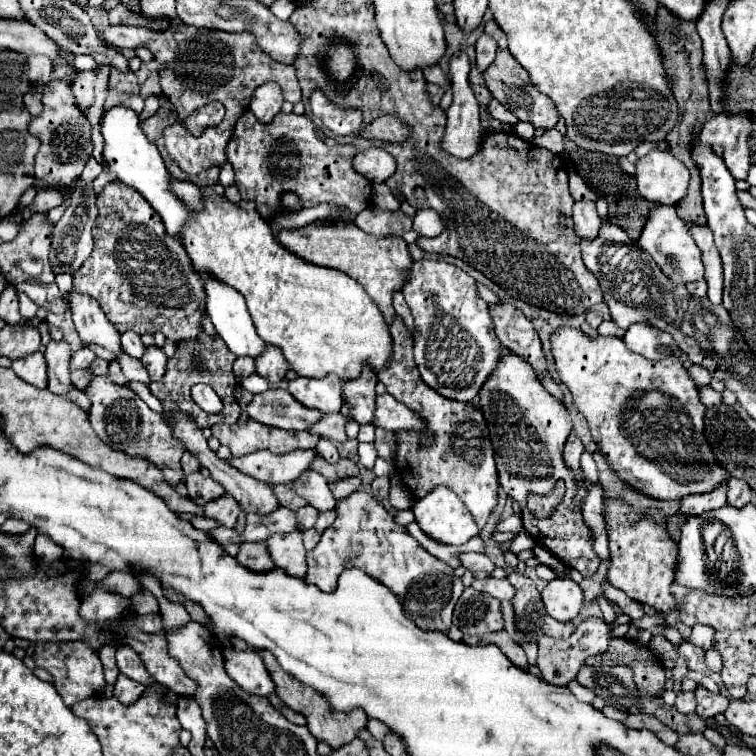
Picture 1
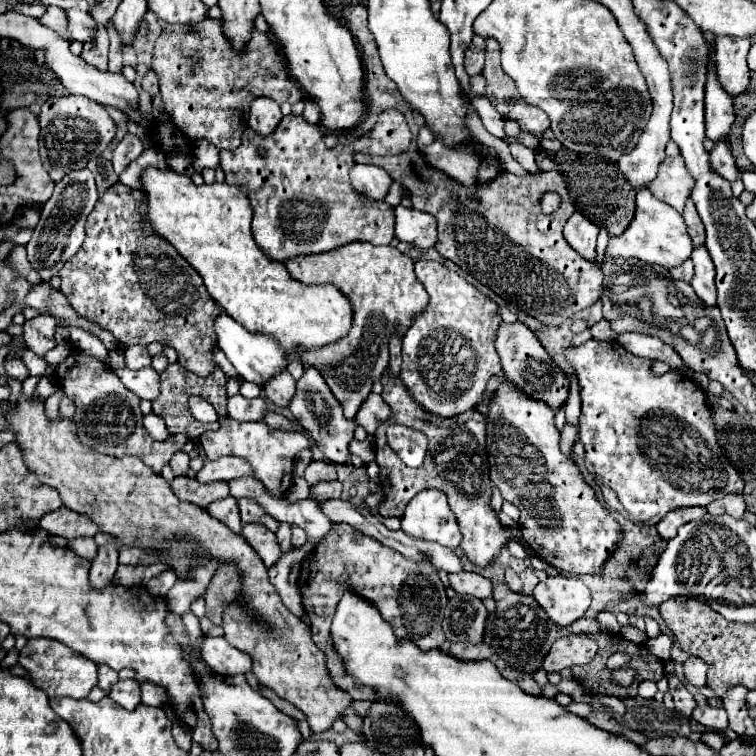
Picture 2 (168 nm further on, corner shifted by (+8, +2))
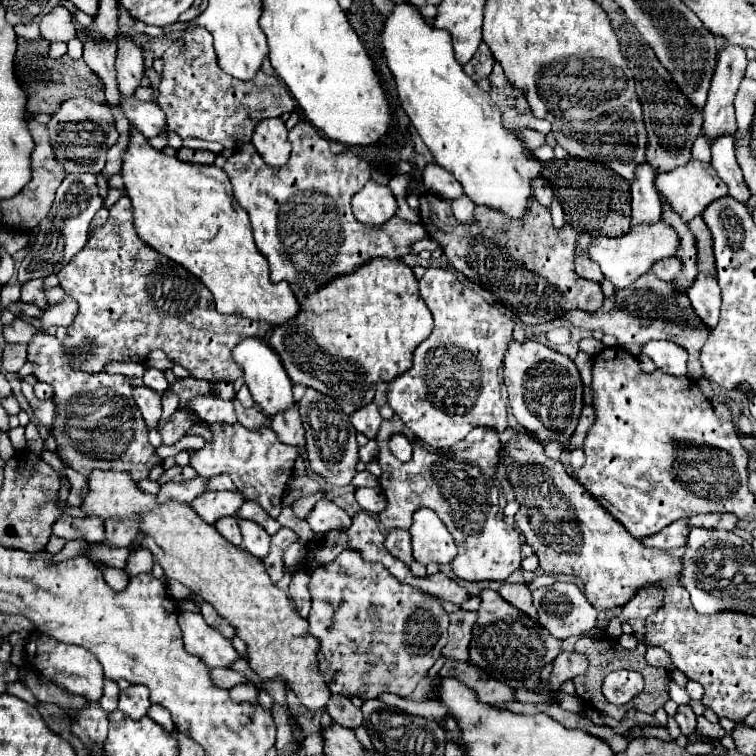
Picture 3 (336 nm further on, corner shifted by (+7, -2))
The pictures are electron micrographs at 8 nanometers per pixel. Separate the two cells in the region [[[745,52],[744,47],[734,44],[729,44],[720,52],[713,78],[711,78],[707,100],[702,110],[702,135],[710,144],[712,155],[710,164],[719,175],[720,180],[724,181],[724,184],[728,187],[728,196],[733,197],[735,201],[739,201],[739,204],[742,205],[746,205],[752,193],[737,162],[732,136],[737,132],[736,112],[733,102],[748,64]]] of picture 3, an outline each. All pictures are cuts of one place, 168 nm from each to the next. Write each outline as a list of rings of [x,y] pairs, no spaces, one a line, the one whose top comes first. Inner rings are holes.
[[[729,44],[718,55],[713,78],[711,78],[707,94],[707,100],[702,110],[702,135],[705,136],[708,144],[714,144],[714,141],[719,140],[719,137],[733,136],[737,132],[736,112],[733,102],[748,64],[745,52],[744,47]]]
[[[732,136],[719,137],[714,144],[710,144],[710,150],[710,164],[728,187],[728,196],[746,205],[752,193],[737,162]]]

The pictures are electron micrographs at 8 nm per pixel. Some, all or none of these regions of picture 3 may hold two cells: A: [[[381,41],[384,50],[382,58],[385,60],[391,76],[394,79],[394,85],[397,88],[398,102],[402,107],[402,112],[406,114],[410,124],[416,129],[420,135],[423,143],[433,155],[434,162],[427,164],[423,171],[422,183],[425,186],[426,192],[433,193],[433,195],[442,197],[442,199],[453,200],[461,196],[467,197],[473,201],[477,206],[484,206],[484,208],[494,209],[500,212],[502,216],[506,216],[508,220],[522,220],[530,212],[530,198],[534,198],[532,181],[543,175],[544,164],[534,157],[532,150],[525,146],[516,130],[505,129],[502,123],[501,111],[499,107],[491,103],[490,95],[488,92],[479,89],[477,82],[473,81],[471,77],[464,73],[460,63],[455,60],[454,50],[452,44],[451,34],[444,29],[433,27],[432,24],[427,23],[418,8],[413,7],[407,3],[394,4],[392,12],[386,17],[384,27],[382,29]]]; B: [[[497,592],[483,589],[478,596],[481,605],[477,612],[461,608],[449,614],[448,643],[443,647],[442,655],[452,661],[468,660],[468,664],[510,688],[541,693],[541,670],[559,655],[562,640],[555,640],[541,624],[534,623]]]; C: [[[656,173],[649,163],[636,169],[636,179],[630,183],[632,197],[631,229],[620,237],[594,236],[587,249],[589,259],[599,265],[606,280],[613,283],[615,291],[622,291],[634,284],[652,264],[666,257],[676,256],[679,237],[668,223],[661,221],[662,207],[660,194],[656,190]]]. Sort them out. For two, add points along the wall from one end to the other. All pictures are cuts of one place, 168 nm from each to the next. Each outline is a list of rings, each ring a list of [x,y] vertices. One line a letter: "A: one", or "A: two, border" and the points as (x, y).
A: two, border (434, 162), (459, 183), (464, 193)
B: two, border (476, 612), (467, 645), (468, 659)
C: two, border (660, 220), (652, 224), (638, 224), (632, 228)

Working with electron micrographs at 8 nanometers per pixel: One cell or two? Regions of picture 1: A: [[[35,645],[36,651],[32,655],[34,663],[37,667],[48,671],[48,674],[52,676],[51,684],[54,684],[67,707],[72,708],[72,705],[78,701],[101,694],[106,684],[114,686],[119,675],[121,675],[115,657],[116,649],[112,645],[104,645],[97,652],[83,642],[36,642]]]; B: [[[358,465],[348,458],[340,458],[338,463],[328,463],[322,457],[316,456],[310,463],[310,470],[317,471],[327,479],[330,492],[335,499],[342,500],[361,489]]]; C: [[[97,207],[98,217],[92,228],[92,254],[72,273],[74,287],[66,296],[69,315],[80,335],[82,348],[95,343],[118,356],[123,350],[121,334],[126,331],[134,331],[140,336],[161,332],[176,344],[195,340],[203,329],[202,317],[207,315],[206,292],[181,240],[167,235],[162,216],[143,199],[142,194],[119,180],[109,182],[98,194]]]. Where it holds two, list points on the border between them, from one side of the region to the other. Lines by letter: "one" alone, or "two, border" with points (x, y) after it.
A: two, border (97, 651), (104, 673), (104, 680), (107, 683)
B: two, border (357, 476), (345, 476), (329, 484)
C: two, border (72, 290), (89, 294), (97, 302), (105, 317), (121, 333)

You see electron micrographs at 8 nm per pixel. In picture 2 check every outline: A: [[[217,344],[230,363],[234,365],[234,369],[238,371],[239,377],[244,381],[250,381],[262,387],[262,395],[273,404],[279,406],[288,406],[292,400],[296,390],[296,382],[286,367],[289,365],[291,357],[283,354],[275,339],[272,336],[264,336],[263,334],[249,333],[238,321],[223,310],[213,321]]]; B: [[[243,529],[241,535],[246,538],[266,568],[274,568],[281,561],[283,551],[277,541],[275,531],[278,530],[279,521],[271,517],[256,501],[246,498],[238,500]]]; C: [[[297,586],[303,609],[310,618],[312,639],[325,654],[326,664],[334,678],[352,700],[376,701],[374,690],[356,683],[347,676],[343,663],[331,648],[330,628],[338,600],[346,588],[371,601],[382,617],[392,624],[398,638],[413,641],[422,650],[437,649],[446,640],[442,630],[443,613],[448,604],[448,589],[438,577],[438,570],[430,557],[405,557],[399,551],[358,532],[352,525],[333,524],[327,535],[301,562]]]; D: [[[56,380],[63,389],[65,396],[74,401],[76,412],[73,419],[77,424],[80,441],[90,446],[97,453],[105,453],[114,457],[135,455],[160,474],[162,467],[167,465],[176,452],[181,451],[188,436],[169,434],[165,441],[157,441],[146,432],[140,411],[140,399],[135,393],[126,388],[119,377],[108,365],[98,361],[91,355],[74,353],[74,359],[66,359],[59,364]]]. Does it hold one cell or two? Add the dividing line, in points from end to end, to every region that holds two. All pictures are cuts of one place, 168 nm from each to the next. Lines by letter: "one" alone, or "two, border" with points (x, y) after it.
A: two, border (285, 368), (274, 373), (262, 387)
B: two, border (243, 525), (249, 523), (261, 524), (274, 532)
C: one
D: one

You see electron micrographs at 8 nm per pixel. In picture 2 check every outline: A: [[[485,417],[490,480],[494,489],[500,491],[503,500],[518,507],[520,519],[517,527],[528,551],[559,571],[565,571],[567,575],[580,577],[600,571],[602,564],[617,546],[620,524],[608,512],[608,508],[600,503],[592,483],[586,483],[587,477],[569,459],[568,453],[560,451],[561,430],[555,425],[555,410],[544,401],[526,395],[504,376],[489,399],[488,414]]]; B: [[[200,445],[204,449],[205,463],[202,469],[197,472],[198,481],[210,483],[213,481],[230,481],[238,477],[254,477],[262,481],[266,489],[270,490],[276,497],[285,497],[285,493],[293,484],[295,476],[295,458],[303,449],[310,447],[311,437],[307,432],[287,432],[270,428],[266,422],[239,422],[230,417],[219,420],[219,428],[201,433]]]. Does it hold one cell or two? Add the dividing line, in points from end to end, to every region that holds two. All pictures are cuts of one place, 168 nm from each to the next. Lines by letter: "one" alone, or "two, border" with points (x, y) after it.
A: one
B: two, border (206, 459), (218, 458), (222, 455), (243, 457), (251, 465), (253, 475)

